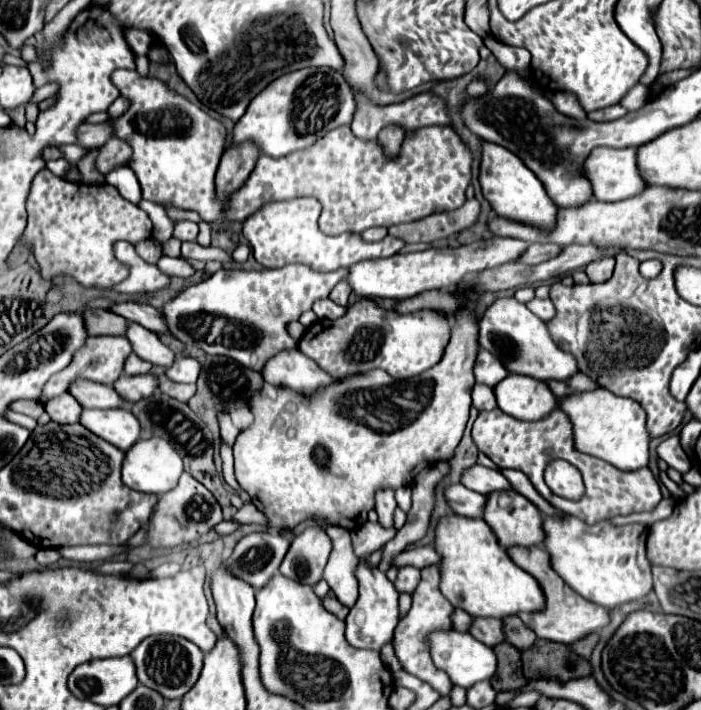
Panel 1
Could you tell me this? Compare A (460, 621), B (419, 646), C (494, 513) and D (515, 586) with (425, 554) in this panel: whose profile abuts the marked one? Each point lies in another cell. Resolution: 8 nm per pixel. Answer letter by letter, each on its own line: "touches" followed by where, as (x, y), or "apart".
A: apart
B: touches (429, 564)
C: apart
D: touches (438, 551)

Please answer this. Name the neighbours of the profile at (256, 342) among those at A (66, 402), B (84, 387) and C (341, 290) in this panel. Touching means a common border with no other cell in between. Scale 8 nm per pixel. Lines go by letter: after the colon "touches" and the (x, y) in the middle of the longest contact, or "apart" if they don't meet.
A: apart
B: apart
C: touches (333, 287)

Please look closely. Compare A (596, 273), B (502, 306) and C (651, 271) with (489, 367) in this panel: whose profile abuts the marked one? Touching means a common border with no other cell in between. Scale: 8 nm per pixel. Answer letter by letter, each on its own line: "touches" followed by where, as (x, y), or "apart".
A: apart
B: touches (497, 358)
C: apart

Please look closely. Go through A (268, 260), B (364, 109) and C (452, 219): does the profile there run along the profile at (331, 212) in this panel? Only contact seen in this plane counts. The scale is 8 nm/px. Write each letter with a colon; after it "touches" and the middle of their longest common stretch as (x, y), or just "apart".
A: touches (319, 218)
B: touches (360, 138)
C: touches (427, 215)

